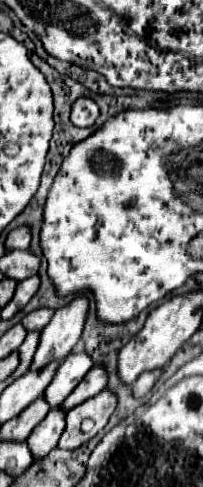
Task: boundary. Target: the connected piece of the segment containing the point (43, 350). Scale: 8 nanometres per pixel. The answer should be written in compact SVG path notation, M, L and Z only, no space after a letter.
M77 296L71 304L59 308L51 322L41 330L39 346L33 356L29 370L39 370L45 364L51 364L55 360L67 358L75 344L81 338L81 330L87 318L89 302L85 296Z

